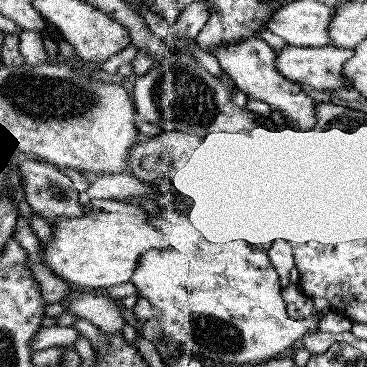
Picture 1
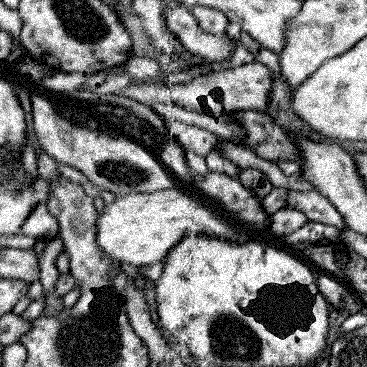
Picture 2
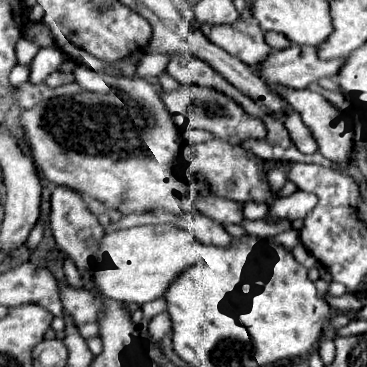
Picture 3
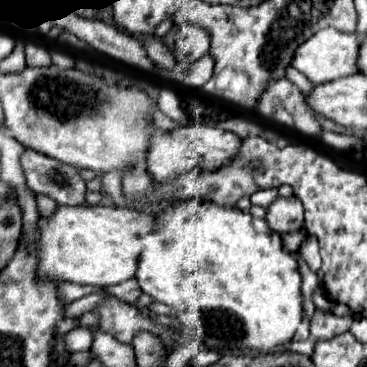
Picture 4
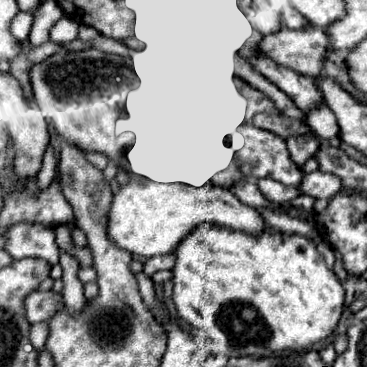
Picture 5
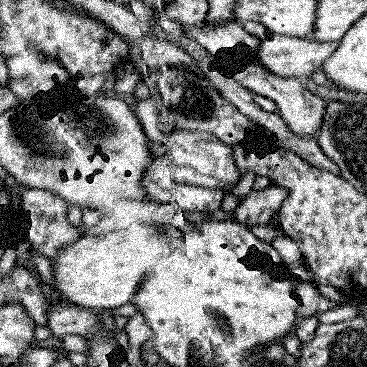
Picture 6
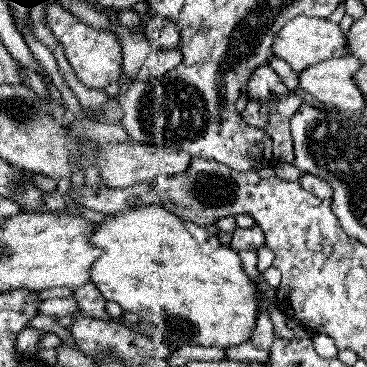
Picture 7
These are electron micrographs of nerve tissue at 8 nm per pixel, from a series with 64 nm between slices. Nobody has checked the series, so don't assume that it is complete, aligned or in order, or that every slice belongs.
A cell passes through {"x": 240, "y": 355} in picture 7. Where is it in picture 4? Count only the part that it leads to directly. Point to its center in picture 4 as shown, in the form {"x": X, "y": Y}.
{"x": 307, "y": 349}

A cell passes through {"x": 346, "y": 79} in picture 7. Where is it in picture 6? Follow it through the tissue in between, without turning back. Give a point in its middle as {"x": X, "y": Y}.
{"x": 285, "y": 56}

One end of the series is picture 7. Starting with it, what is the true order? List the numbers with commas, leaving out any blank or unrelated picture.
7, 4, 1, 6, 3, 5, 2

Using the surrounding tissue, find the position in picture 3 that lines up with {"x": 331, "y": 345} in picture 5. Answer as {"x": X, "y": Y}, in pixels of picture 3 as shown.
{"x": 321, "y": 362}

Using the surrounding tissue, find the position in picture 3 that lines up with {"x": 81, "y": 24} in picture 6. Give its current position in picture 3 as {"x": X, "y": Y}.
{"x": 105, "y": 8}

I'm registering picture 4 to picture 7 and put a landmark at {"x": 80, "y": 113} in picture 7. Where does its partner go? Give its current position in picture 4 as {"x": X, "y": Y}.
{"x": 117, "y": 96}

